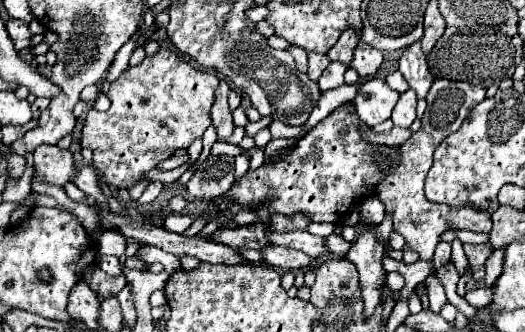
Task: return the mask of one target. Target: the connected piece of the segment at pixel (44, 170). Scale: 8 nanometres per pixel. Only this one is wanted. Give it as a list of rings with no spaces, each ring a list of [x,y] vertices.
[[[40,145],[33,152],[33,160],[36,177],[49,183],[65,185],[77,171],[73,155],[57,145]]]

